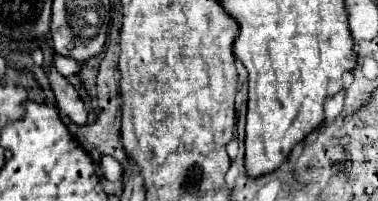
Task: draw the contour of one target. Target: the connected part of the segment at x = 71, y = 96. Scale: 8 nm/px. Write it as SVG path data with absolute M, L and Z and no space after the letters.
M51 60L51 66L49 66L49 74L47 76L49 76L49 84L53 88L55 100L57 100L57 108L63 114L67 114L77 126L85 126L87 124L85 104L79 98L79 94L75 92L75 88L69 84L69 80L57 72L53 60Z

